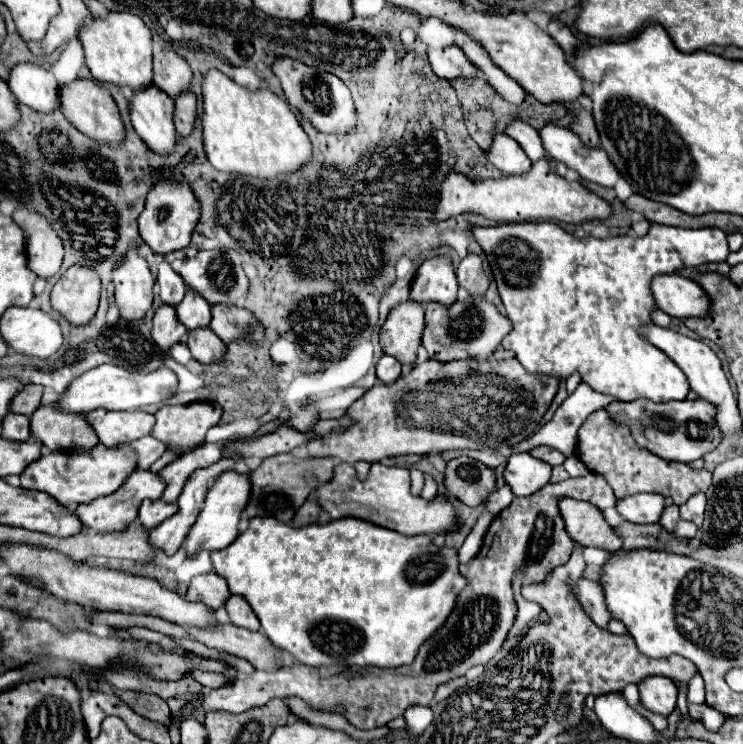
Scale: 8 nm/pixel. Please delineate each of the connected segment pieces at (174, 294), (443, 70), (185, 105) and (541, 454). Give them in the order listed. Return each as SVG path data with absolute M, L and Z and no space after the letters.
M164 260L158 266L158 278L156 280L158 280L158 286L160 286L162 302L176 306L186 292L186 284L184 284L182 276L178 272L174 272L172 266Z
M458 46L448 48L428 48L428 62L436 76L452 80L458 76L478 76L480 70L466 60L464 52Z
M184 90L174 98L174 126L180 136L188 136L192 132L196 118L196 96L190 90Z
M538 446L538 448L534 448L530 454L532 454L532 456L536 456L538 460L542 460L542 462L550 464L550 466L564 464L564 460L566 460L566 456L564 456L562 452L558 452L556 448L546 448L546 446Z

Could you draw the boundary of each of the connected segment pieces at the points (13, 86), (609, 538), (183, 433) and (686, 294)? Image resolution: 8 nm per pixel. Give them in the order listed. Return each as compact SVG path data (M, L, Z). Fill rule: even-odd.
M22 62L10 70L6 82L18 104L26 104L36 112L58 108L58 82L48 68Z
M562 498L560 512L568 534L582 546L596 546L610 554L622 548L622 540L616 536L614 528L604 520L604 514L590 502Z
M194 402L186 406L162 406L156 414L152 436L166 440L170 448L192 450L204 442L206 432L220 422L222 406L212 402Z
M664 274L654 276L650 290L654 294L654 302L658 310L666 312L674 318L688 318L688 316L706 316L708 300L706 292L698 288L690 278L680 274Z

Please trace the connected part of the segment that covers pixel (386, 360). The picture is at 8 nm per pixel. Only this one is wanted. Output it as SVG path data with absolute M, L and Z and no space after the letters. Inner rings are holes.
M384 354L384 356L378 360L378 364L376 364L376 376L378 376L378 380L384 382L384 384L392 384L394 380L398 380L400 370L402 370L402 366L398 364L398 360L392 358L392 356L388 356L388 354Z

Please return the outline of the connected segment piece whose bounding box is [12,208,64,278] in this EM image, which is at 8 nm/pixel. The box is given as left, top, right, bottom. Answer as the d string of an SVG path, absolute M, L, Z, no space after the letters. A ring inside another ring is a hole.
M16 208L12 218L26 234L28 268L44 278L54 276L60 270L64 246L52 224L40 212L30 208Z

